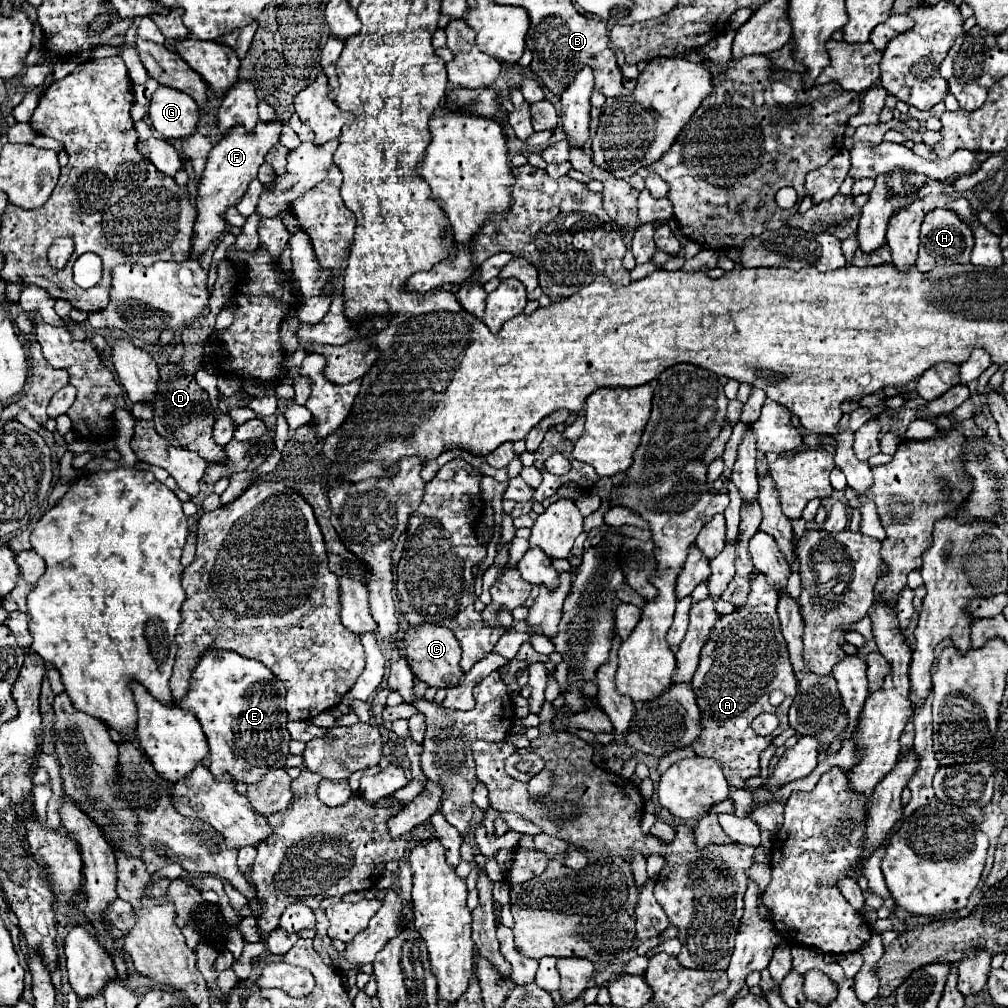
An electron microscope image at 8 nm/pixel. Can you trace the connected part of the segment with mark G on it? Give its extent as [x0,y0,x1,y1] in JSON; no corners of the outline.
[149,85,199,139]

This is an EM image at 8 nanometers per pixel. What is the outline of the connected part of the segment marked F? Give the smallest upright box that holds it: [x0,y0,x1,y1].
[193,119,283,255]

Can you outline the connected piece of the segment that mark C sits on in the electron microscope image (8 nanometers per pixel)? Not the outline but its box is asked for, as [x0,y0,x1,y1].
[399,625,463,689]

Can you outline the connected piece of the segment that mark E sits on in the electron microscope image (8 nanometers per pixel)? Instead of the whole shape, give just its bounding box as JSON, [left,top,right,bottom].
[179,647,289,783]

